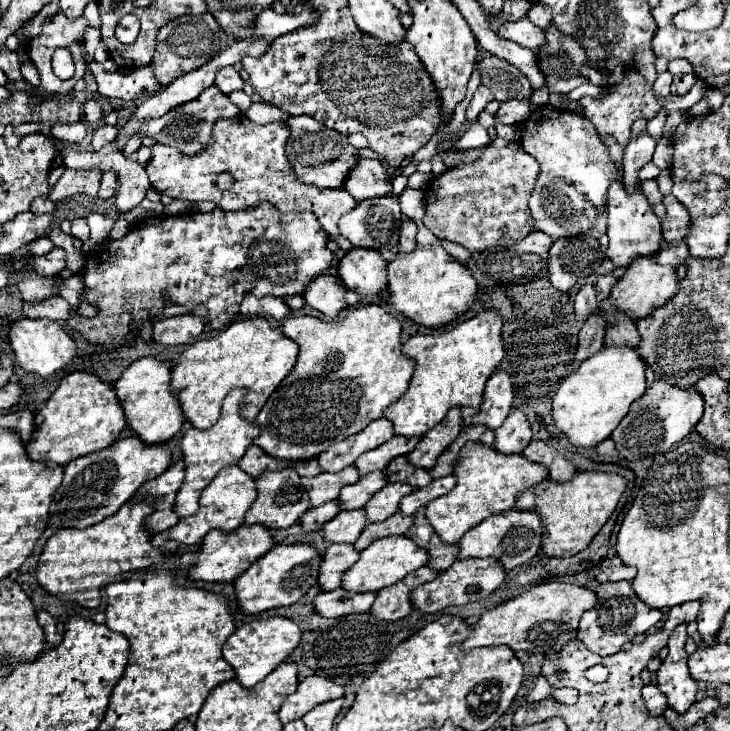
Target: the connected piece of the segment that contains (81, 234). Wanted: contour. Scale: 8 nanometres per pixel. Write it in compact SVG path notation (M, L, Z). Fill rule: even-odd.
M75 218L71 222L71 234L79 240L87 240L89 236L89 226L87 226L87 220L85 218Z

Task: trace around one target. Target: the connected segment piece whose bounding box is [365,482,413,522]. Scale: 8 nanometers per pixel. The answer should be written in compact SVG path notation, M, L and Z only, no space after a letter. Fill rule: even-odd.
M389 482L383 486L365 506L367 518L371 522L383 522L389 516L393 516L399 510L399 502L403 496L411 494L413 488L409 484L399 484L399 482Z

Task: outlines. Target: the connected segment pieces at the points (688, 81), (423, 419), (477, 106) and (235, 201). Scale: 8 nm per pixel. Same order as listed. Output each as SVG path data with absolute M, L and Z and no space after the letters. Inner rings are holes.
M681 74L681 76L675 76L673 78L673 84L671 84L671 94L687 94L691 90L691 86L697 82L695 74Z
M481 310L463 324L449 326L441 334L417 334L403 344L403 354L415 358L417 366L409 382L409 390L395 404L387 406L383 416L393 422L399 436L423 436L437 426L449 408L473 406L479 408L487 378L503 360L503 320L497 310Z
M479 86L477 92L473 94L473 100L471 100L469 108L467 108L467 120L469 120L469 122L475 122L477 116L479 116L479 112L481 112L481 110L487 106L487 102L491 102L491 100L493 100L491 90L487 90L485 86Z
M239 114L235 118L217 120L213 130L213 140L209 142L207 150L199 156L187 158L177 150L171 150L163 144L151 146L151 160L147 162L147 174L151 180L151 186L169 196L169 198L181 198L189 202L201 202L211 200L225 212L235 210L247 210L253 206L259 206L261 202L271 202L279 212L313 212L323 230L329 236L337 236L337 222L343 212L349 212L355 208L355 198L347 196L347 190L321 190L317 186L305 186L301 184L295 174L291 172L291 166L285 156L285 142L289 138L289 132L285 124L271 122L271 124L255 124L247 120L247 116ZM219 172L231 172L235 178L235 184L229 192L219 192L213 182Z

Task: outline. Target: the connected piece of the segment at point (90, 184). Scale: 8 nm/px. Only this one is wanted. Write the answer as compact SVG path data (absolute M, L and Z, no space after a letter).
M65 170L65 174L49 190L47 198L51 202L59 202L59 200L65 200L77 192L97 196L99 180L101 180L99 170Z

